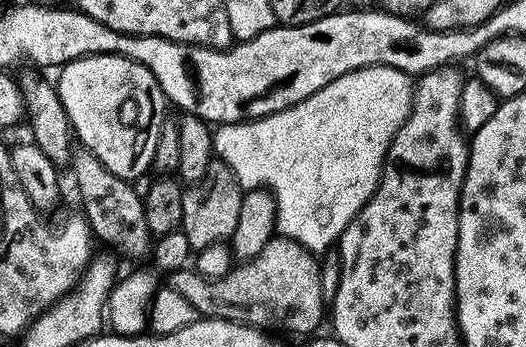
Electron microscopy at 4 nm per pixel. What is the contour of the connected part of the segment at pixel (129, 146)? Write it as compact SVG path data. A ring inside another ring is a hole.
M99 54L67 62L60 66L58 73L61 74L58 75L57 81L55 80L57 97L69 116L69 124L76 140L89 149L105 165L107 171L124 181L136 182L136 177L150 172L157 136L161 134L163 124L162 118L157 118L157 104L162 103L163 96L151 71L129 58Z

